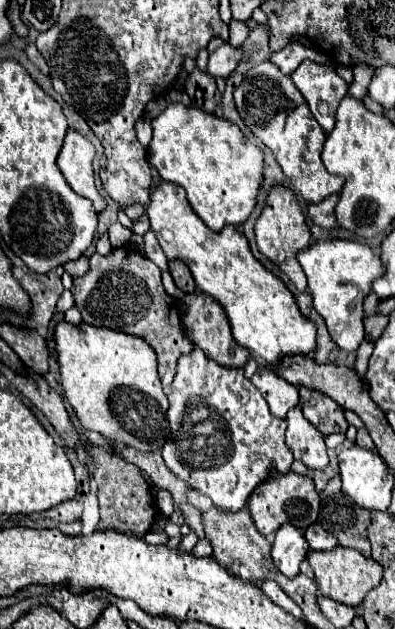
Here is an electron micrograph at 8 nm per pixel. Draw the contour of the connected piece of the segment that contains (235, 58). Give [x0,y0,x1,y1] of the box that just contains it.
[207,42,245,78]

